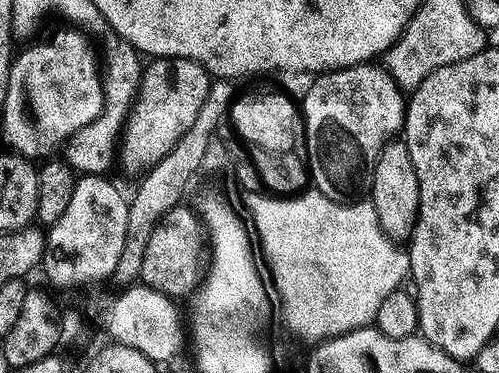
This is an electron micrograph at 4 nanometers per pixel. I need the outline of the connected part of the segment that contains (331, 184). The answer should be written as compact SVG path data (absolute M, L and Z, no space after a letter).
M364 64L361 66L347 66L343 70L329 70L325 74L321 74L310 79L311 87L307 90L303 102L301 98L301 122L305 127L305 146L307 142L307 154L305 153L305 161L309 171L310 181L313 183L314 189L319 190L325 196L329 196L329 200L334 202L345 202L348 200L359 200L364 197L371 189L371 182L375 178L375 165L381 156L381 152L387 143L392 141L403 129L403 116L405 113L405 94L400 90L399 86L386 69L379 64Z

